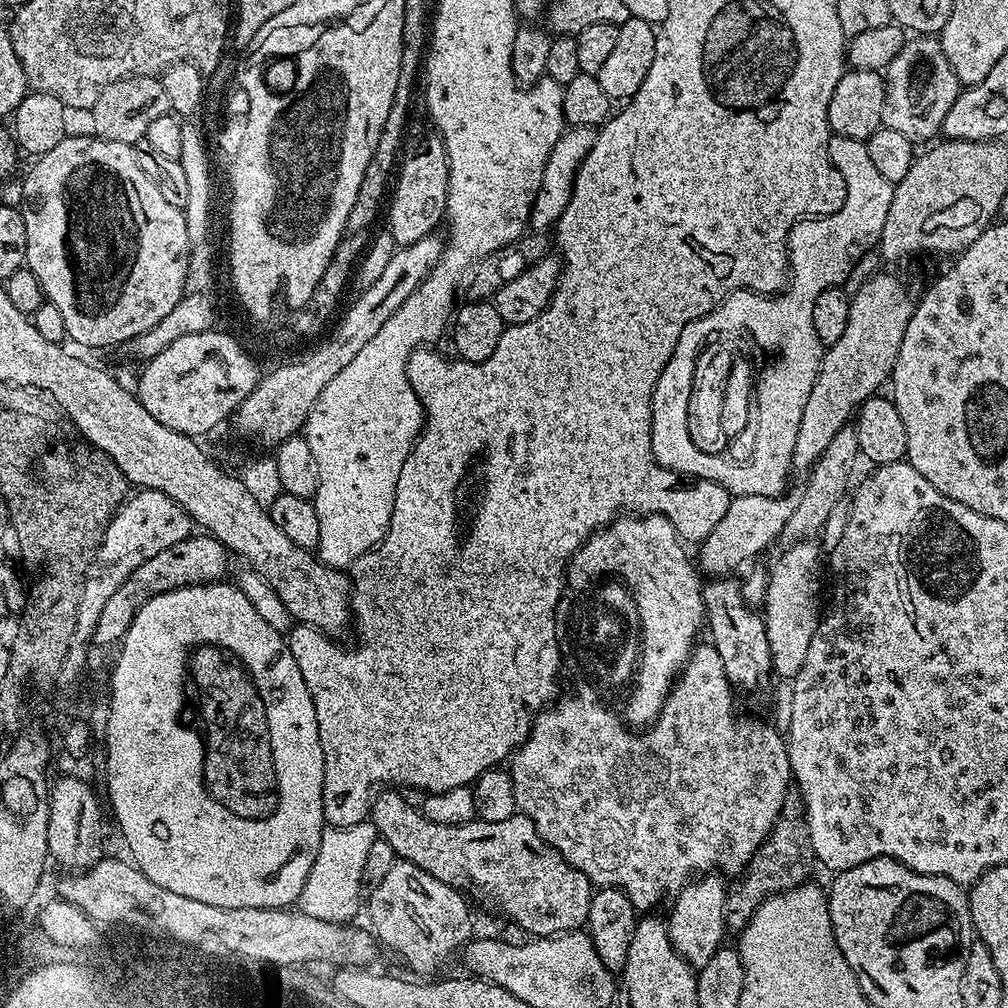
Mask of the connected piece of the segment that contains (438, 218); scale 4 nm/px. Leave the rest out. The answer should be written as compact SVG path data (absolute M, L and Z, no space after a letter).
M431 134L416 148L413 156L408 156L399 165L400 177L394 180L390 192L392 205L388 208L386 231L398 246L413 244L433 235L436 227L441 227L448 211L448 155L444 140L439 134Z

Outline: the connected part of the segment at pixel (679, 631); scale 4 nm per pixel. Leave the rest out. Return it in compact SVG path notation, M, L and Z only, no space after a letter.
M621 514L611 524L605 524L592 533L591 538L568 563L566 584L576 584L576 592L580 589L580 584L584 584L584 580L588 580L588 576L593 576L596 572L624 572L624 576L632 580L632 588L636 588L636 596L640 600L648 632L648 648L644 655L644 668L640 672L640 681L644 684L636 684L636 696L632 696L632 708L628 708L628 722L633 725L640 724L636 726L647 726L660 717L668 691L676 683L680 669L696 647L698 643L696 635L702 632L706 624L702 580L696 577L697 565L693 561L693 565L688 561L683 547L685 548L685 545L679 534L665 516L648 514L641 518L636 514Z

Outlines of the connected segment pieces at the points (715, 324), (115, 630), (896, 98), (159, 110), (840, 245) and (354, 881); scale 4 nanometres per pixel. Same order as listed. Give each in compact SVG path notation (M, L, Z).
M785 288L779 294L741 290L729 292L724 302L719 304L713 312L707 312L701 320L690 322L684 327L682 334L678 338L678 346L674 346L674 354L670 354L670 362L666 362L666 370L662 370L652 395L652 453L662 467L669 468L670 471L676 472L679 476L715 478L732 496L753 494L752 492L758 491L759 488L768 488L764 489L767 495L778 496L789 487L789 485L787 486L788 475L793 471L793 466L792 464L786 464L786 452L778 454L778 460L774 460L774 458L770 458L770 460L755 460L752 468L730 470L730 466L724 464L724 460L716 460L716 453L706 453L703 450L698 450L698 447L694 446L693 439L690 438L690 430L687 429L687 406L690 405L691 380L694 378L695 362L699 357L702 346L721 334L745 332L757 344L760 350L770 354L770 346L774 346L780 340L780 324L788 322L788 318L782 316L782 312L788 312L788 310L792 310L792 291L788 288Z
M193 534L182 542L176 542L174 546L166 546L166 550L142 562L142 566L138 566L138 570L134 570L134 574L130 574L130 578L126 578L126 582L122 582L122 586L118 586L116 593L108 599L94 626L92 644L119 645L128 633L130 622L134 622L138 610L142 610L142 606L146 606L150 598L186 586L219 581L223 577L220 575L228 568L228 560L230 561L230 553L224 544L207 534Z
M916 34L905 39L898 58L890 62L883 77L883 127L898 130L898 134L906 134L906 138L914 142L931 141L931 136L943 129L946 114L962 91L960 79L954 74L950 62L946 62L939 39L932 34Z
M155 76L122 77L120 81L106 86L98 94L98 102L94 102L94 106L90 109L90 116L92 116L91 131L104 140L109 140L110 142L126 142L135 146L147 137L150 125L158 118L169 115L169 112L170 98L166 98L163 79Z
M834 134L828 140L828 153L835 168L842 175L843 181L846 182L846 201L832 215L801 217L792 224L788 235L788 260L796 260L796 264L808 264L808 260L812 260L812 264L816 264L816 272L812 272L812 276L804 276L804 284L812 284L812 288L816 288L816 284L820 284L822 290L841 287L850 275L856 261L879 241L882 226L885 225L886 214L889 213L890 202L893 201L894 187L875 169L865 141Z
M359 827L350 828L339 833L340 841L332 848L331 831L321 834L318 846L318 858L314 858L314 866L310 866L310 874L306 878L306 886L302 886L302 894L298 901L299 911L310 918L322 918L331 924L342 924L353 919L352 915L362 908L360 890L360 862L362 859L362 840L360 844Z

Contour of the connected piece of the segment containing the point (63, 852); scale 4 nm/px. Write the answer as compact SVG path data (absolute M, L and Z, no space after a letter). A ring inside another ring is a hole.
M64 776L53 783L48 797L48 854L53 861L57 860L64 870L85 870L92 868L106 856L104 850L104 816L100 813L101 797L97 789L76 776Z

